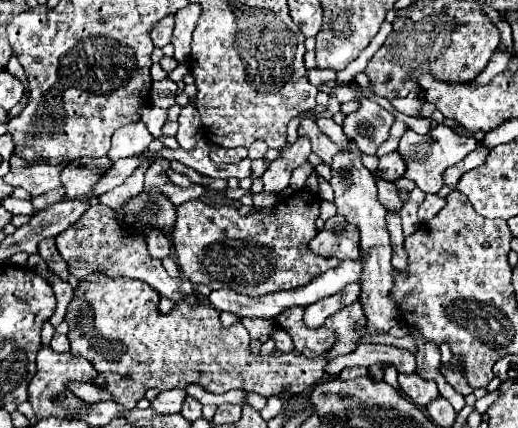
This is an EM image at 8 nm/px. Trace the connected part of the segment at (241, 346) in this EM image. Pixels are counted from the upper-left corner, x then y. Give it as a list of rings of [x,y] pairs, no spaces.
[[[91,273],[87,275],[87,279],[79,281],[79,287],[75,289],[75,297],[71,299],[67,307],[65,321],[69,323],[71,353],[83,355],[85,359],[93,363],[93,367],[101,373],[97,377],[97,383],[107,387],[113,399],[121,403],[125,409],[133,409],[135,403],[145,395],[149,387],[157,387],[165,391],[165,389],[185,387],[187,383],[199,383],[213,393],[243,389],[243,391],[253,391],[263,397],[269,397],[269,395],[279,395],[287,387],[291,395],[297,395],[297,393],[303,393],[307,387],[319,383],[319,379],[325,373],[325,365],[331,359],[355,351],[361,339],[371,337],[371,331],[367,327],[367,317],[363,315],[361,299],[357,299],[355,303],[343,307],[341,311],[337,311],[325,321],[325,325],[329,325],[329,331],[335,335],[335,347],[319,355],[319,359],[303,359],[303,355],[295,355],[295,353],[255,357],[249,353],[247,329],[241,323],[235,323],[229,329],[223,329],[219,325],[219,311],[215,311],[215,307],[211,307],[209,303],[201,303],[197,309],[191,309],[185,303],[177,303],[177,307],[171,313],[163,315],[159,311],[159,293],[153,287],[149,287],[141,279],[137,281],[127,279],[127,277],[111,279],[103,273]]]

